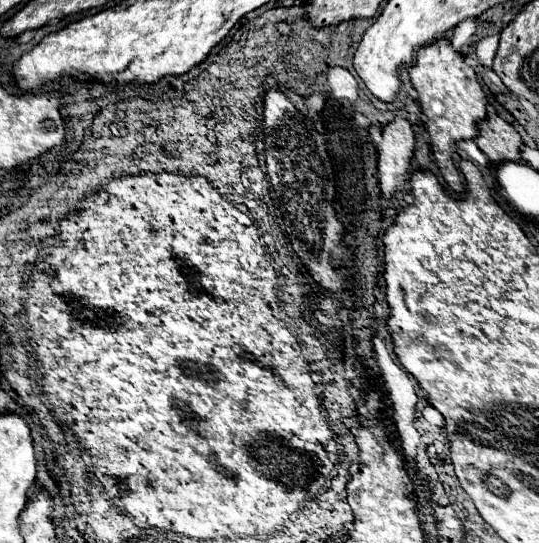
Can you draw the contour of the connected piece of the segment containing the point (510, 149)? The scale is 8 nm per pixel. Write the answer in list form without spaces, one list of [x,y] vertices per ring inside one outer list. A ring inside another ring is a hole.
[[[489,115],[479,123],[479,135],[475,137],[475,145],[493,161],[521,161],[519,147],[523,145],[521,135],[499,115]]]

